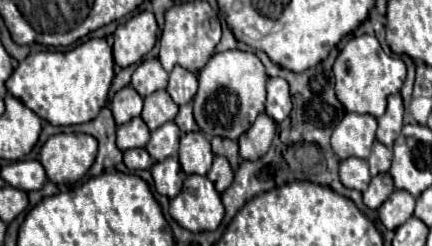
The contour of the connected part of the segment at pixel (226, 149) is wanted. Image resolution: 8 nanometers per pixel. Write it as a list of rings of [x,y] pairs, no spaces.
[[[213,138],[211,140],[211,146],[213,146],[213,152],[215,154],[225,156],[231,162],[231,168],[237,170],[237,166],[239,166],[239,146],[237,146],[235,140],[229,140],[229,138]]]

